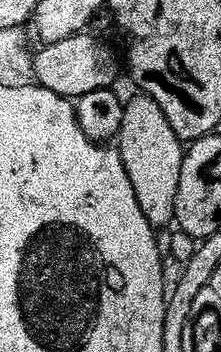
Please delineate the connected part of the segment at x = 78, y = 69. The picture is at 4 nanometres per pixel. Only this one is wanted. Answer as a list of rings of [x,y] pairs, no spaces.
[[[81,34],[63,39],[62,42],[41,47],[36,58],[33,57],[35,81],[41,88],[54,91],[62,97],[77,100],[100,88],[113,87],[120,75],[118,62],[113,52],[89,34]]]

